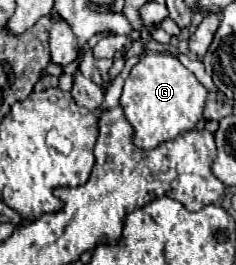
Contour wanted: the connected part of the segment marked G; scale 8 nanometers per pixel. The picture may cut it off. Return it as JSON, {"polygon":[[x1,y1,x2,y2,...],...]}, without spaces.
{"polygon":[[145,53,125,79,121,107,135,129,133,143,141,149,153,149,159,143,179,137,183,131,195,129,203,117,205,99,207,89,187,67,181,65,177,57,167,53]]}

